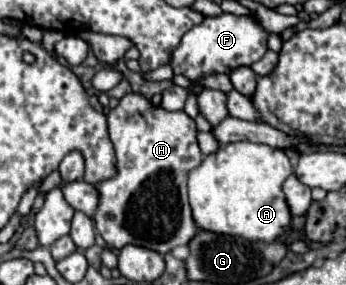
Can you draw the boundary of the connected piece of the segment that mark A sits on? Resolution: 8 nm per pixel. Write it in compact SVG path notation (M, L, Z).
M236 142L236 144L224 146L218 152L206 156L202 164L188 174L188 196L190 196L194 222L202 230L240 236L252 242L258 242L258 240L274 242L278 240L280 234L286 232L292 220L286 196L282 192L282 184L290 174L292 174L292 162L278 148L272 148L266 144L254 144L254 142Z

